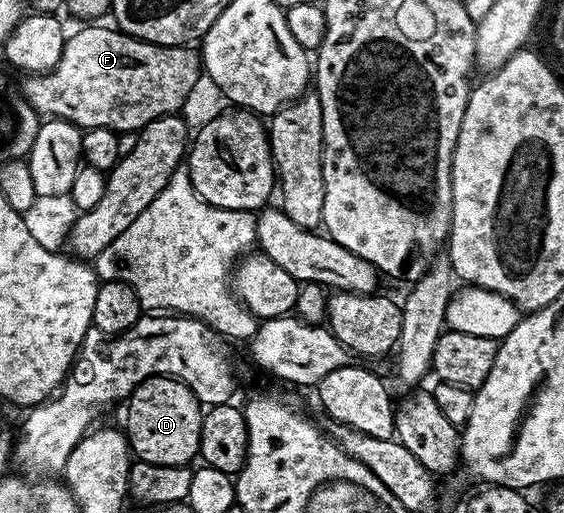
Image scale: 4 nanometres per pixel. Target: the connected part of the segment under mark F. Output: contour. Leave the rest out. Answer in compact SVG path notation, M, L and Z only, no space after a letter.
M81 26L77 33L70 35L66 39L63 46L63 54L59 58L59 62L55 62L55 66L50 72L42 72L40 74L29 74L24 77L23 91L27 102L42 117L56 118L58 120L69 120L76 124L78 128L84 130L86 128L111 128L114 132L120 134L122 132L138 133L141 129L146 128L151 122L155 122L155 118L163 118L180 113L184 100L191 92L191 88L195 86L196 80L203 75L203 65L200 55L192 47L182 46L179 48L162 48L160 44L149 44L145 40L140 40L134 36L128 36L126 32L118 30L116 27L110 28L93 28L97 26Z

